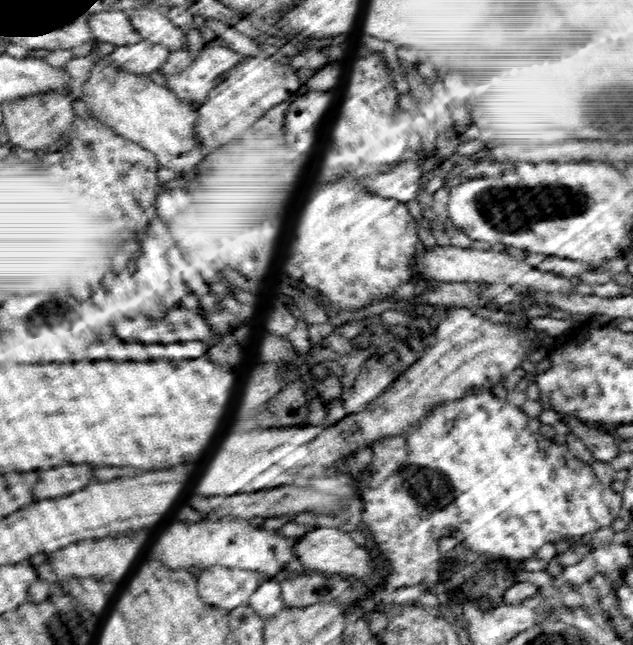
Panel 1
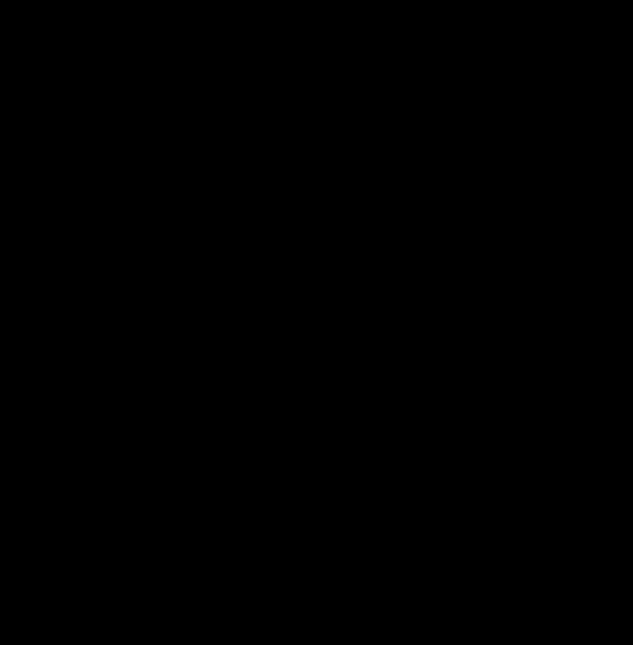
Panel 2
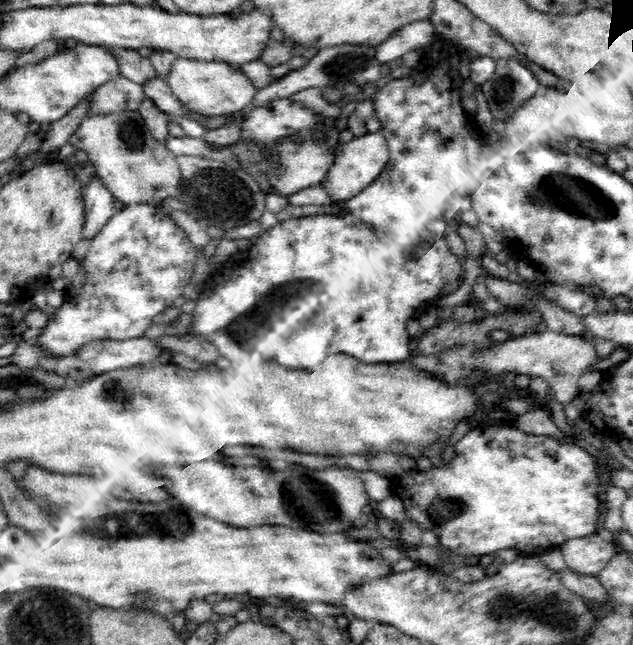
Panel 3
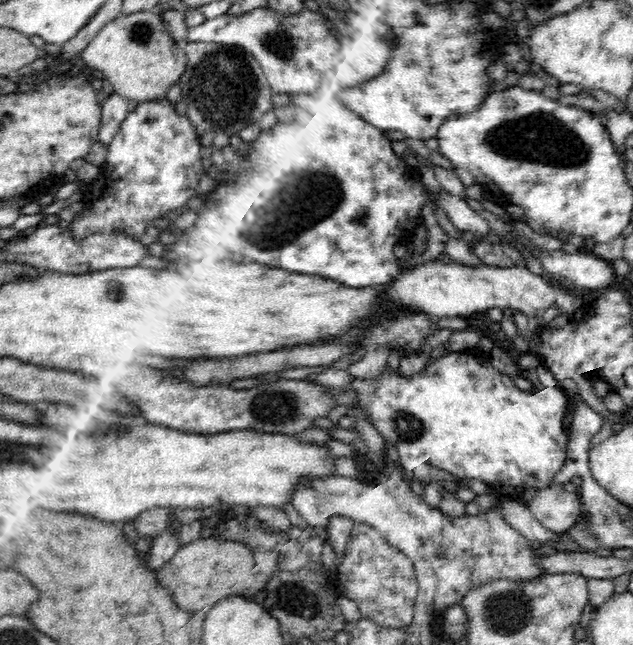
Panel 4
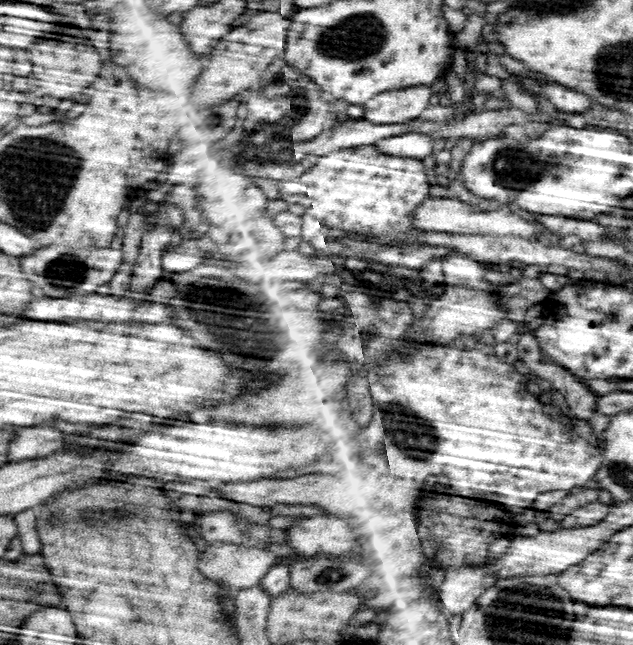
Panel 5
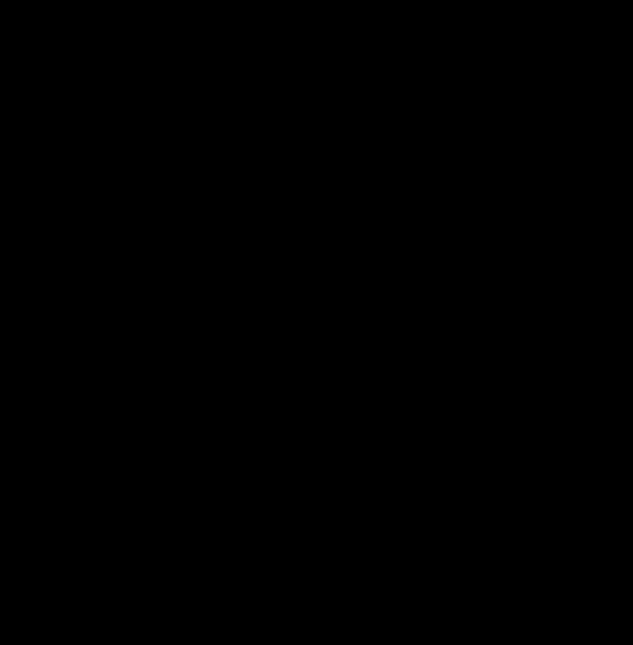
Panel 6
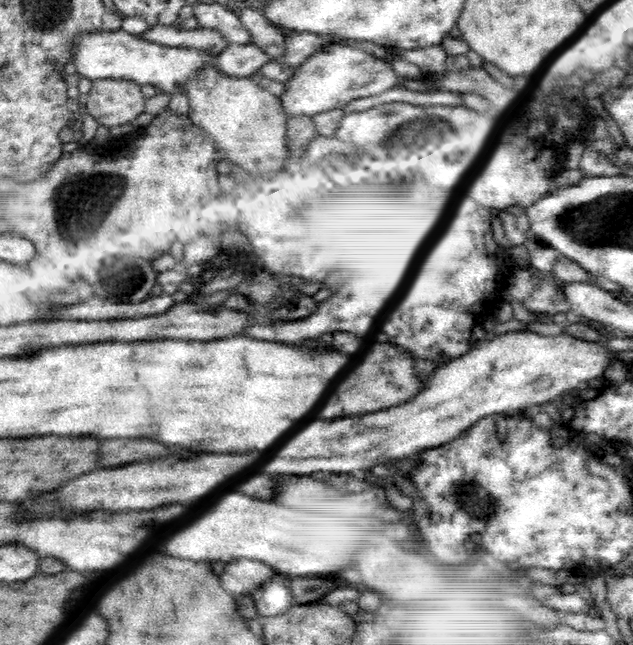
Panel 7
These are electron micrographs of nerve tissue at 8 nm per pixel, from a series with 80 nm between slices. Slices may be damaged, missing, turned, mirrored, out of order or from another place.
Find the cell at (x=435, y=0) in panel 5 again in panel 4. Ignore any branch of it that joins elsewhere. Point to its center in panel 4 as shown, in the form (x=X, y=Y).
(x=290, y=49)

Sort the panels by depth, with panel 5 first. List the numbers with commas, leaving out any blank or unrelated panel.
5, 1, 7, 4, 3

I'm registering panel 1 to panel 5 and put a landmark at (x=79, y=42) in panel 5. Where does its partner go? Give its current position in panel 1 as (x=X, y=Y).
(x=45, y=90)

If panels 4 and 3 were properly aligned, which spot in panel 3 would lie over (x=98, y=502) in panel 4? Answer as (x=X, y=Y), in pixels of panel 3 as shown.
(x=152, y=589)

